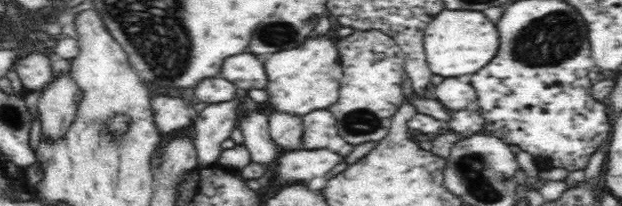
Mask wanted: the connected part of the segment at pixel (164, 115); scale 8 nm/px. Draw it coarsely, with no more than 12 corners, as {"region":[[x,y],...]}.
{"region":[[152,96],[160,134],[186,128],[192,110],[178,96]]}

